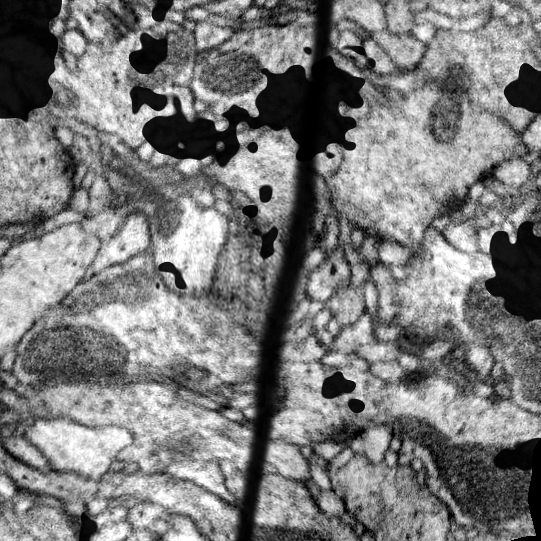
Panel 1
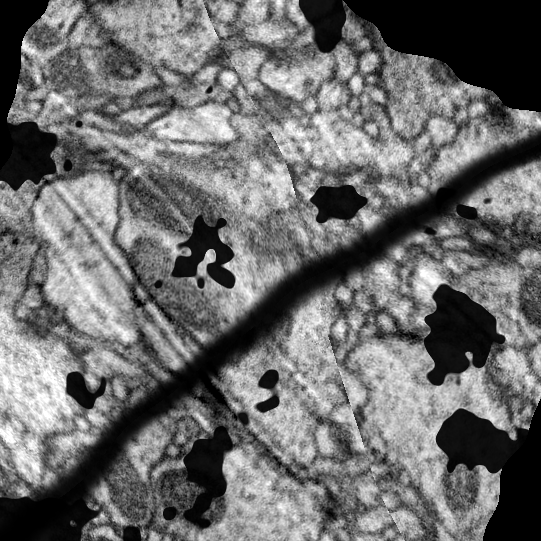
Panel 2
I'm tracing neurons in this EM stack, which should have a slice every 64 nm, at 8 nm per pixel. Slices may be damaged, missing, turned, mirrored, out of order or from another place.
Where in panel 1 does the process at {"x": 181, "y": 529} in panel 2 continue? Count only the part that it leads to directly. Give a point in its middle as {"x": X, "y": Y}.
{"x": 253, "y": 76}

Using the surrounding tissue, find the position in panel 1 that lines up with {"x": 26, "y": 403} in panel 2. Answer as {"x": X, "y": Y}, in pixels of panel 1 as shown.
{"x": 16, "y": 141}

